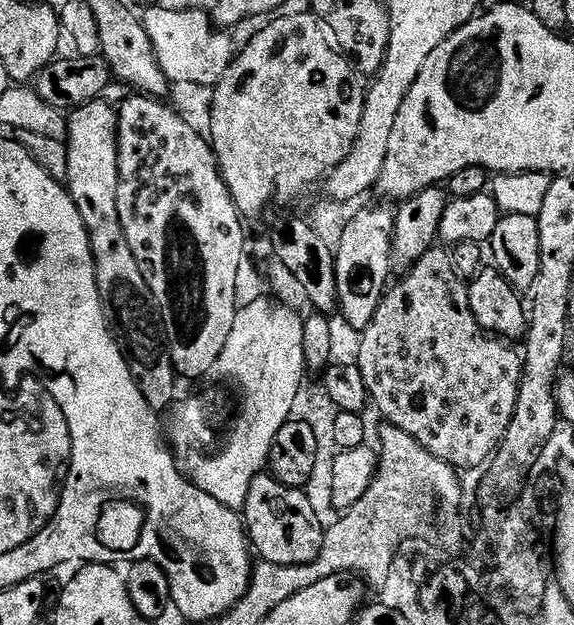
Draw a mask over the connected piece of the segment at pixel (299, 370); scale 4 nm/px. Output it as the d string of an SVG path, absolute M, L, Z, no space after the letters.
M261 297L235 311L233 332L229 332L229 340L225 340L225 348L221 348L213 374L232 382L243 393L239 398L239 415L231 426L227 443L220 445L212 458L201 459L191 474L189 470L190 481L201 488L201 492L236 512L245 508L253 480L268 469L273 436L281 432L286 422L292 421L294 401L305 386L304 319L285 303L270 302L269 298Z

